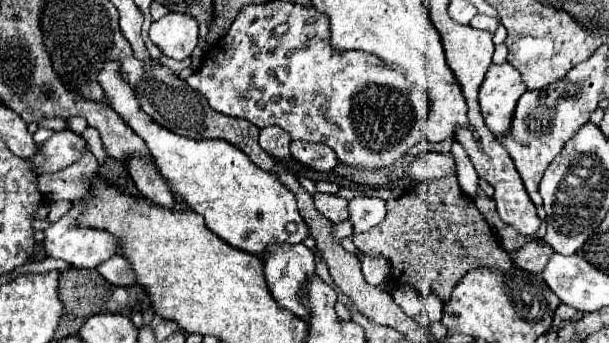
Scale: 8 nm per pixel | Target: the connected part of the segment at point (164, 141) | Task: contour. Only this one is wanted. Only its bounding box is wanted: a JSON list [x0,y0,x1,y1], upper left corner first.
[97,59,309,255]

